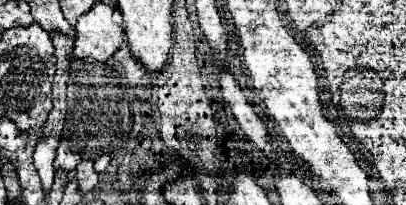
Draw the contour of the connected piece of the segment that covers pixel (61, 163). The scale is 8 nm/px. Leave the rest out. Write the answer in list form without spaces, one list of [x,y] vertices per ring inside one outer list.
[[[61,139],[59,149],[57,149],[57,157],[55,157],[55,169],[71,171],[71,169],[75,169],[79,165],[79,161],[81,161],[81,157],[69,149],[65,139]]]

